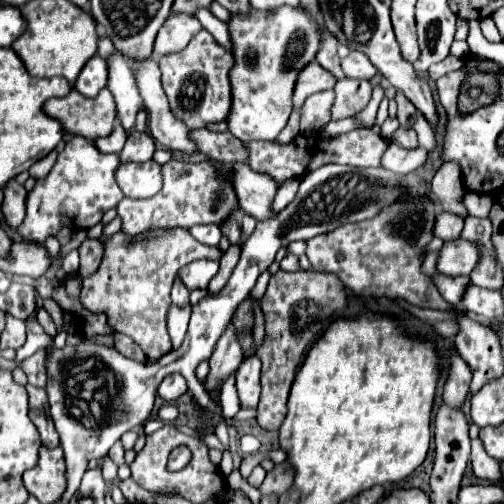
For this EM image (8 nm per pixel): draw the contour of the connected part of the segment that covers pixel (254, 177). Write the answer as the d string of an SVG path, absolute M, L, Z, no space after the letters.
M233 164L233 188L243 212L251 214L255 220L265 220L275 216L271 212L271 202L277 192L273 178L253 172L249 166Z

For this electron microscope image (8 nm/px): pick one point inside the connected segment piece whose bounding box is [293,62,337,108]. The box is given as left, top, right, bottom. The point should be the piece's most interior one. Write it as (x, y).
(313, 79)

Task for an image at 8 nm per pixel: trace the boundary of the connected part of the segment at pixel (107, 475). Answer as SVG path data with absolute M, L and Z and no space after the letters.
M108 455L102 459L102 474L106 481L112 481L116 478L118 466L114 465L114 462Z

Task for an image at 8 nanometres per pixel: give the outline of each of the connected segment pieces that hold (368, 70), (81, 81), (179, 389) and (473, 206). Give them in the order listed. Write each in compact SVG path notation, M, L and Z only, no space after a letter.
M351 52L347 58L343 58L341 68L345 76L353 80L371 80L377 74L377 68L361 52Z
M95 54L79 72L75 80L75 90L87 98L93 98L101 88L105 88L105 80L107 80L107 64L101 56Z
M171 374L167 376L161 386L159 386L159 394L165 402L175 402L179 396L183 396L187 392L187 382L181 374Z
M467 192L465 196L465 206L469 210L471 216L477 216L477 218L487 218L489 216L489 210L491 210L491 204L489 202L491 196L489 194L477 194L477 192Z

